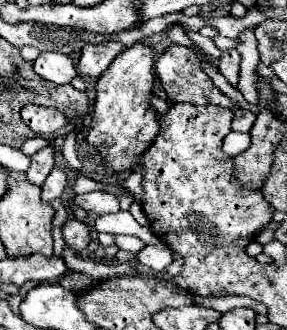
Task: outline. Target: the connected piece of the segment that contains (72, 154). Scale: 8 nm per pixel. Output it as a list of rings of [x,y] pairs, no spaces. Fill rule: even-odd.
[[[76,121],[76,131],[68,134],[64,140],[62,147],[62,153],[68,164],[77,170],[82,168],[81,160],[78,159],[78,153],[76,151],[76,137],[82,131],[82,122]]]

